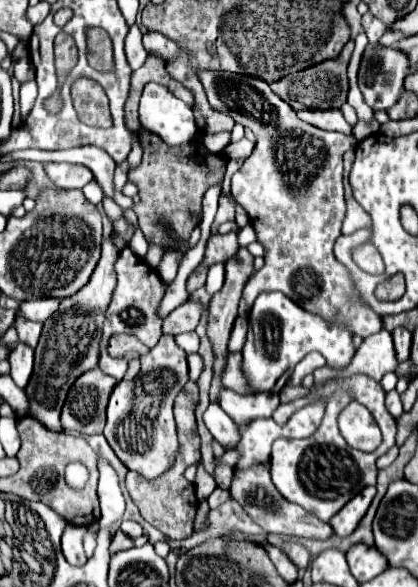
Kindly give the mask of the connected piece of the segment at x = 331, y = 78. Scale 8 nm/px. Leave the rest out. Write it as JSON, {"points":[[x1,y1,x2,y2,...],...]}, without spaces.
{"points":[[353,39,343,47,339,57,317,63,301,73,293,73,283,77,277,83,271,83,271,91,281,97,285,103,289,103,295,111,301,109,341,109,341,105,347,101,347,91,349,91,349,79,347,79,347,65,353,53]]}

